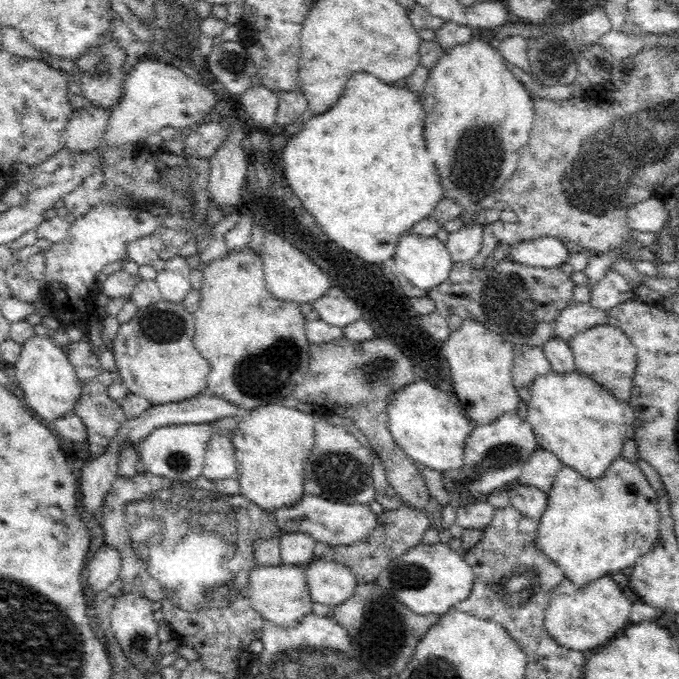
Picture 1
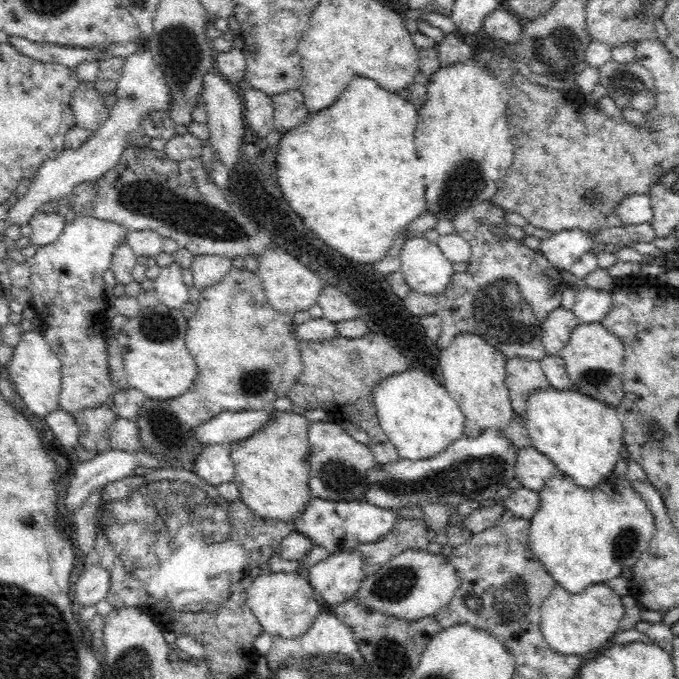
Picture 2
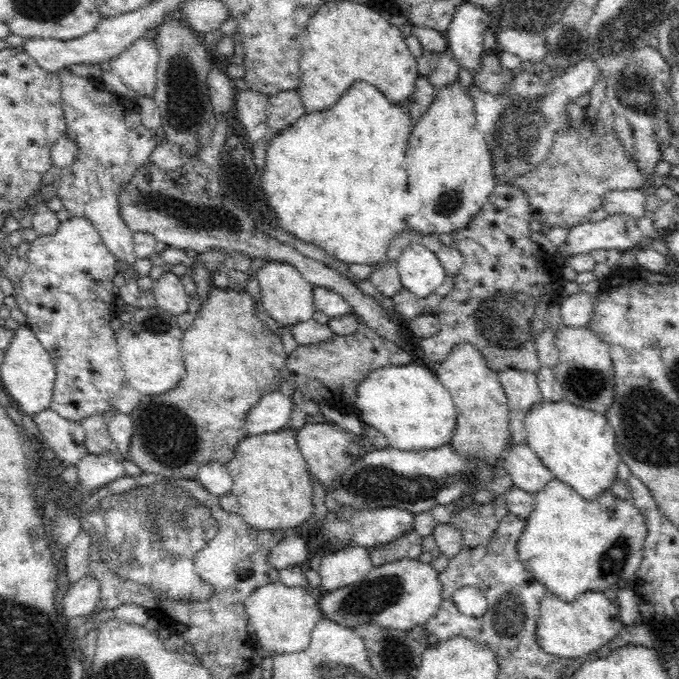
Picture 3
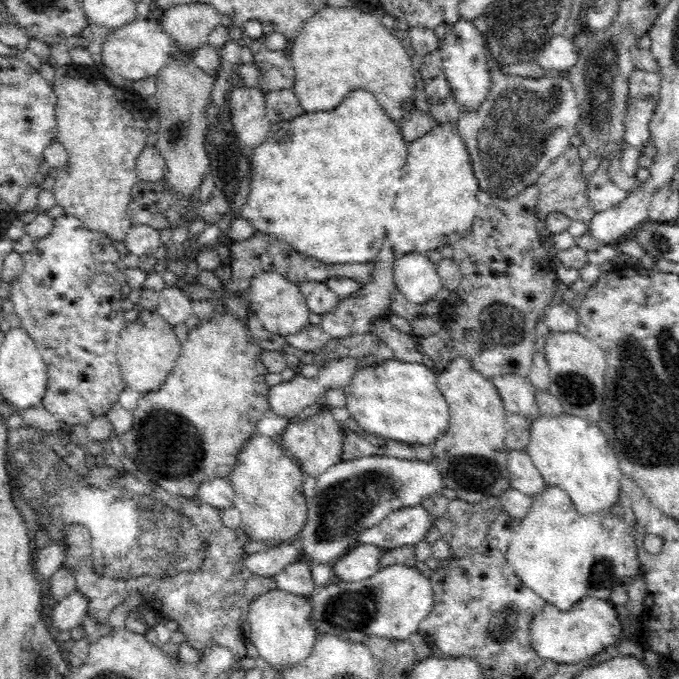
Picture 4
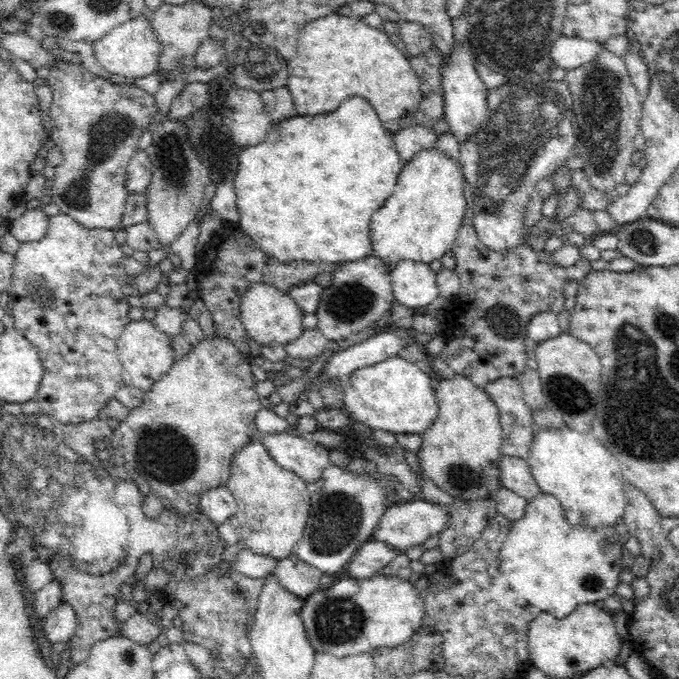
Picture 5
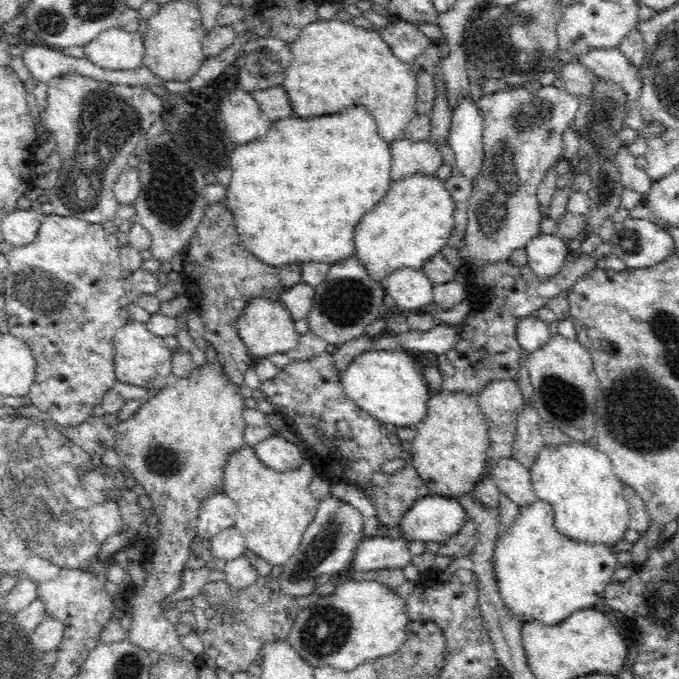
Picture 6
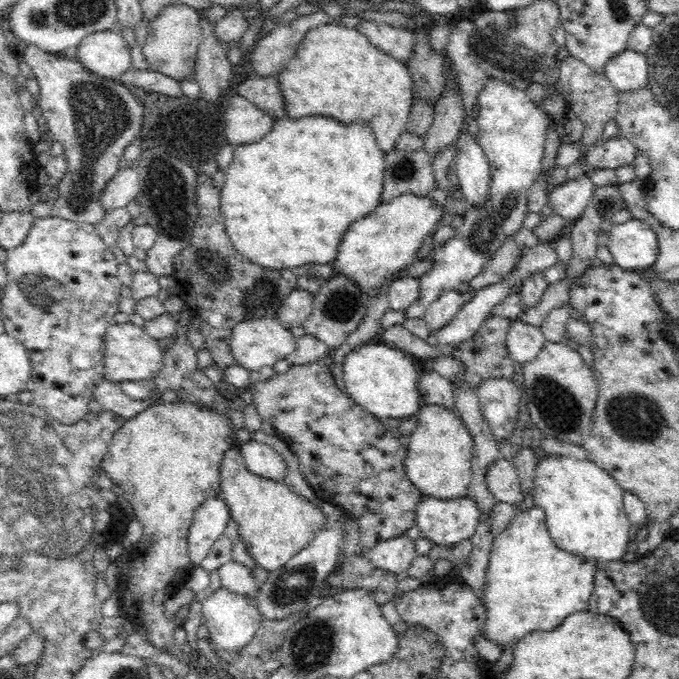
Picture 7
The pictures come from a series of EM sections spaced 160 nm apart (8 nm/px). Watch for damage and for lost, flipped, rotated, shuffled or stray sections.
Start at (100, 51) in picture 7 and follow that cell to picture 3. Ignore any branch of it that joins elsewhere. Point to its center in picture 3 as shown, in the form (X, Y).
(138, 67)

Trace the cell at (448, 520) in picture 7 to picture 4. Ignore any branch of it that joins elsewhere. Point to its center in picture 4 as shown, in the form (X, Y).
(407, 527)

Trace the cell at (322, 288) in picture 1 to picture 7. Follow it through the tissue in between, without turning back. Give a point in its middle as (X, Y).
(258, 343)

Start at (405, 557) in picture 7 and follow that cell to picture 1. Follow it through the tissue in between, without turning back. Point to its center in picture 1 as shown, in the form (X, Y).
(330, 584)

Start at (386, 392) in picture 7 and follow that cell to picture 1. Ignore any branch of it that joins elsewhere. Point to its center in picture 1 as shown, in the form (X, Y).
(423, 421)

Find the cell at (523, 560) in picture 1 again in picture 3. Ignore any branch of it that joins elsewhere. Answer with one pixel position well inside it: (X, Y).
(513, 593)

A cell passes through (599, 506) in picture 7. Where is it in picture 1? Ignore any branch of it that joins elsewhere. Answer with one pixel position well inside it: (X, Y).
(572, 417)

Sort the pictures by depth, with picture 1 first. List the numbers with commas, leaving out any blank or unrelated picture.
1, 2, 3, 4, 5, 6, 7

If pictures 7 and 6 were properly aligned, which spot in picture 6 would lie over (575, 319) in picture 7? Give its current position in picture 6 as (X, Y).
(575, 319)

